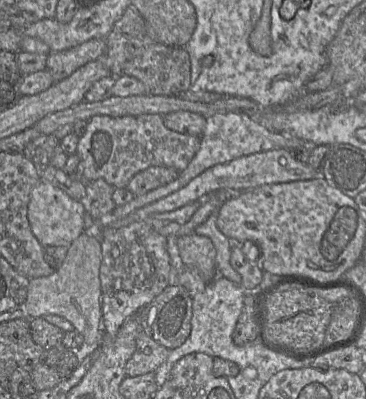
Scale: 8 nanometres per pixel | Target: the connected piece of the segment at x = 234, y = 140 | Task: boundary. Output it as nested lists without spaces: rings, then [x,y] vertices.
[[[236,112],[217,113],[207,117],[205,129],[200,138],[201,144],[199,150],[187,168],[175,180],[150,190],[143,195],[135,196],[135,198],[124,205],[116,206],[111,214],[111,219],[122,219],[136,209],[168,196],[187,185],[193,178],[214,165],[226,163],[241,156],[272,149],[308,148],[308,150],[312,151],[316,146],[316,144],[291,135],[273,132],[247,114]]]

